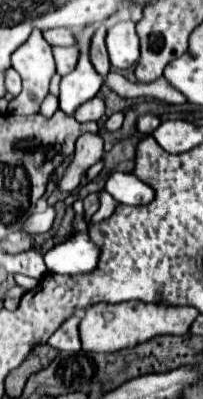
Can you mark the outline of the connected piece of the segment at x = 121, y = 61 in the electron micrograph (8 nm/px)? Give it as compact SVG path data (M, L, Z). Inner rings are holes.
M117 22L107 30L107 48L111 66L117 70L131 68L139 60L139 36L135 22Z

